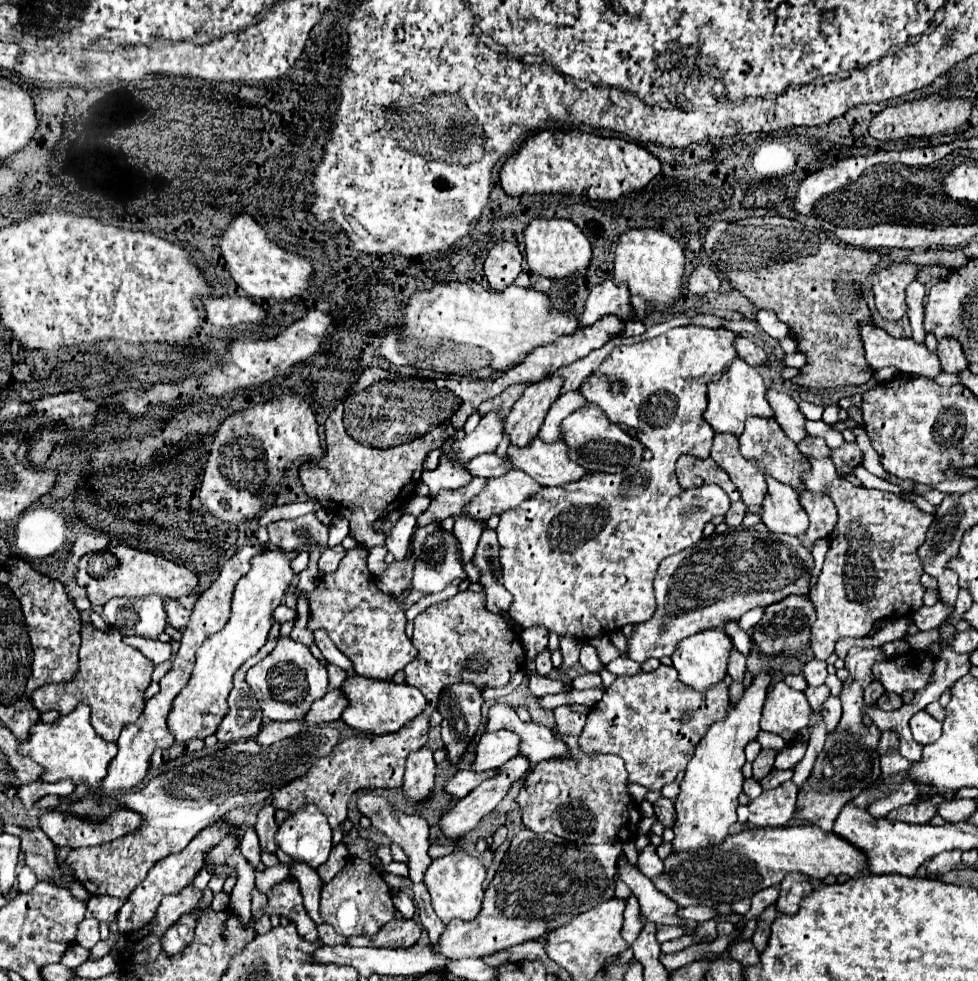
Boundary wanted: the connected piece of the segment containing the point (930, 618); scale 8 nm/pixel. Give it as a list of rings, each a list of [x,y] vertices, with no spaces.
[[[938,598],[938,602],[936,602],[932,608],[928,608],[928,610],[918,610],[912,618],[914,618],[914,622],[916,622],[916,626],[918,626],[920,630],[930,630],[930,628],[940,626],[940,624],[950,616],[950,612],[952,612],[952,606]]]

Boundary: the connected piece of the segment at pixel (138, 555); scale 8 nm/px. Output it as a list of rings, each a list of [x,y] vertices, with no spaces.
[[[114,546],[110,548],[110,552],[118,558],[118,568],[114,572],[110,572],[108,576],[104,578],[92,578],[88,574],[88,556],[84,556],[78,564],[78,572],[76,572],[76,582],[80,586],[86,588],[88,592],[88,600],[92,606],[104,606],[110,598],[116,598],[116,596],[132,596],[132,598],[144,598],[144,596],[160,596],[160,598],[170,598],[170,600],[178,600],[178,598],[186,598],[194,592],[194,588],[198,586],[198,576],[184,568],[184,566],[178,566],[158,554],[152,554],[152,552],[142,552],[142,550],[136,550],[136,548],[130,548],[130,546]]]

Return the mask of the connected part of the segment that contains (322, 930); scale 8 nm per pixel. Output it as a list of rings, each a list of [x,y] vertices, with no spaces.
[[[320,924],[318,926],[318,936],[320,936],[320,940],[324,942],[324,944],[344,944],[344,936],[340,936],[340,934],[336,934],[334,932],[334,928],[332,926],[328,926],[328,924]]]

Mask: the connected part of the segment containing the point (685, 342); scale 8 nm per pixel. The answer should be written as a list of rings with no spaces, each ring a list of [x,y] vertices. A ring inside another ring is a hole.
[[[682,326],[682,328],[672,328],[668,330],[666,334],[660,334],[652,340],[644,340],[644,342],[638,342],[638,344],[632,344],[632,346],[618,346],[612,350],[612,354],[608,356],[608,360],[604,360],[604,364],[594,370],[590,374],[590,378],[580,386],[580,392],[584,394],[584,398],[592,404],[598,404],[604,414],[608,416],[608,420],[614,424],[626,424],[629,428],[637,428],[638,426],[638,438],[640,442],[644,442],[646,448],[652,450],[654,458],[650,462],[642,462],[638,466],[632,468],[632,472],[620,472],[620,474],[586,474],[584,478],[580,478],[578,482],[572,482],[572,484],[564,484],[564,486],[556,486],[556,488],[542,488],[538,494],[534,494],[532,498],[528,498],[524,504],[520,504],[518,508],[512,508],[512,510],[506,510],[502,516],[500,516],[500,524],[496,528],[496,534],[498,534],[498,542],[502,546],[500,550],[500,564],[502,564],[502,582],[506,586],[506,590],[514,596],[514,602],[510,604],[510,610],[508,614],[514,618],[514,622],[520,626],[520,628],[532,628],[532,626],[538,626],[542,624],[548,632],[556,632],[560,638],[566,636],[566,634],[572,634],[576,636],[578,640],[590,640],[590,638],[596,638],[596,636],[604,636],[604,634],[610,634],[614,630],[620,630],[622,626],[626,624],[640,624],[640,622],[646,622],[652,618],[654,610],[656,610],[656,600],[654,600],[654,588],[652,588],[652,582],[654,582],[654,576],[656,576],[656,570],[658,570],[658,564],[672,556],[672,554],[678,554],[680,550],[692,546],[694,542],[698,542],[702,538],[702,528],[704,524],[716,516],[716,514],[724,514],[728,508],[730,508],[730,498],[722,492],[716,484],[705,484],[704,486],[694,488],[694,490],[682,490],[678,486],[678,480],[676,480],[676,474],[674,474],[674,464],[678,460],[680,454],[694,454],[694,456],[700,456],[700,458],[708,458],[710,456],[710,446],[712,446],[712,438],[714,438],[714,432],[712,432],[712,426],[704,420],[704,408],[708,406],[708,398],[706,398],[706,392],[708,392],[708,382],[712,380],[720,380],[720,376],[728,370],[728,364],[732,364],[732,360],[738,358],[738,352],[736,352],[736,342],[738,334],[732,332],[732,330],[724,330],[724,328],[718,328],[718,330],[712,330],[712,328],[700,328],[700,326]],[[614,380],[622,380],[624,384],[624,392],[620,396],[614,396],[610,394],[610,384]],[[690,508],[700,508],[700,512],[696,514],[686,514]]]

